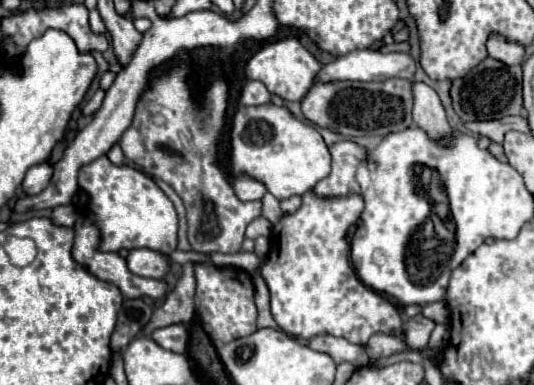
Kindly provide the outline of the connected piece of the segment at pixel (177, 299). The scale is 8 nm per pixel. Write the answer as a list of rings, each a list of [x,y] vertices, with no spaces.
[[[185,263],[183,265],[183,277],[175,285],[175,289],[167,295],[165,305],[155,311],[155,317],[153,317],[151,325],[143,331],[143,335],[149,335],[157,327],[167,327],[167,325],[175,325],[175,323],[189,325],[193,315],[195,315],[193,295],[195,295],[193,265]]]

